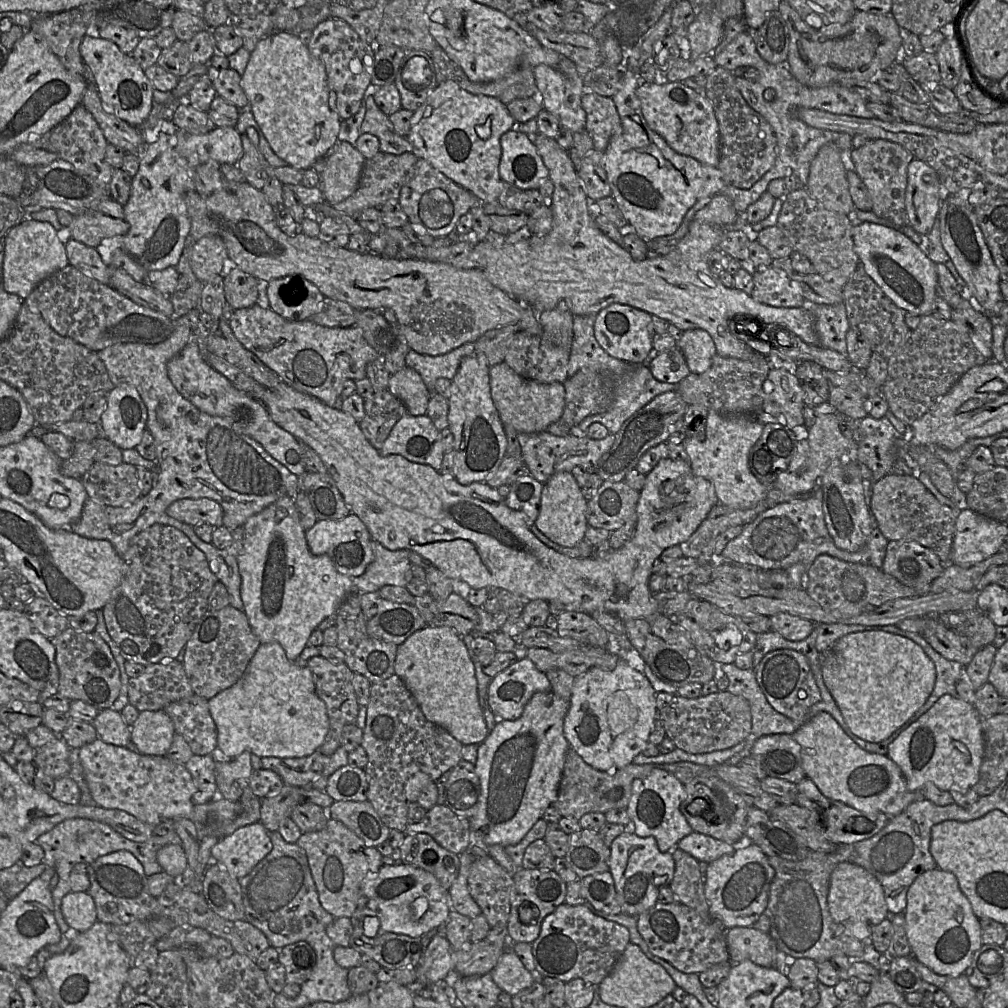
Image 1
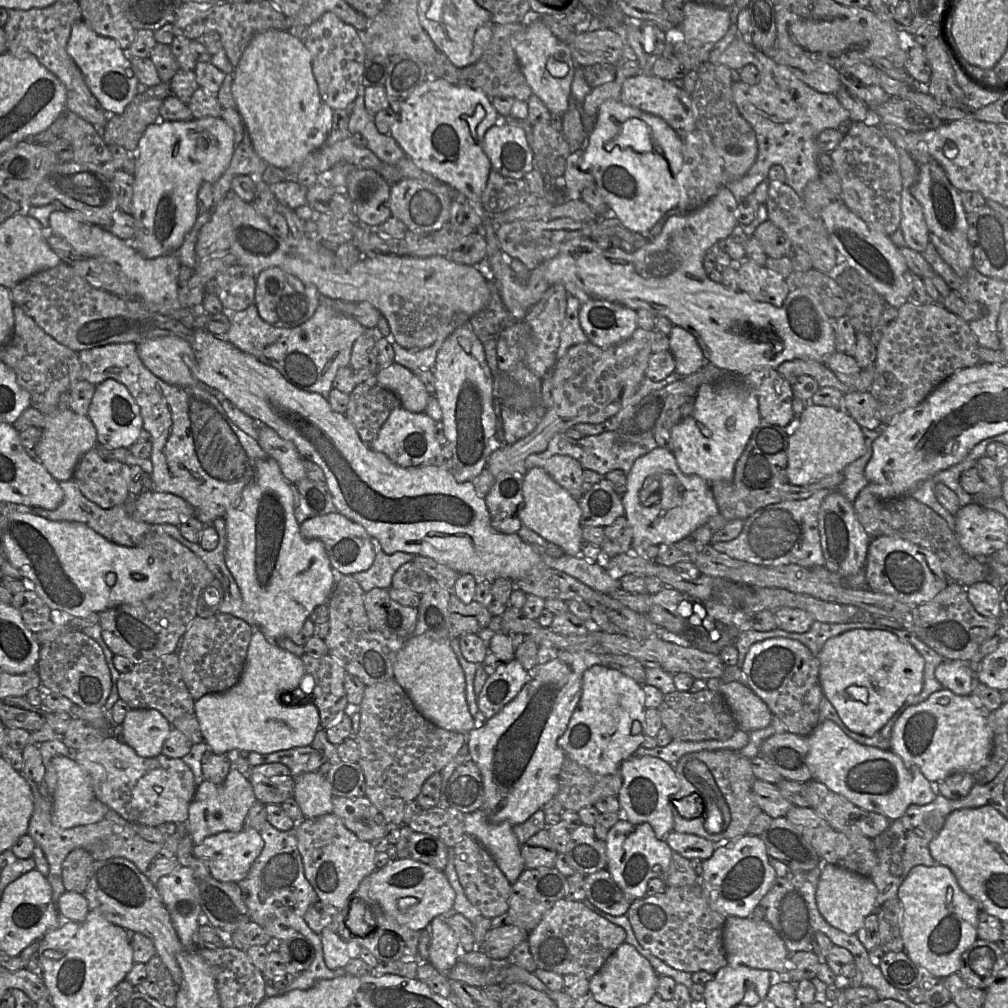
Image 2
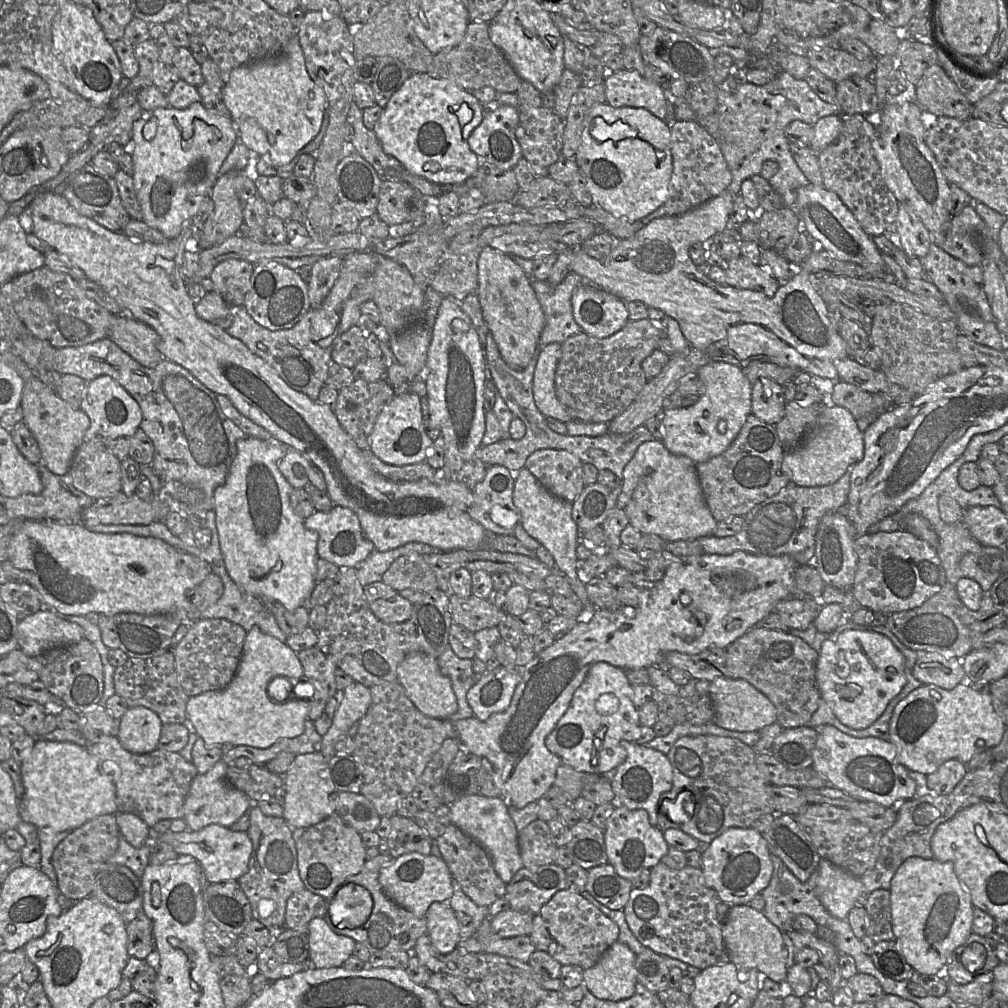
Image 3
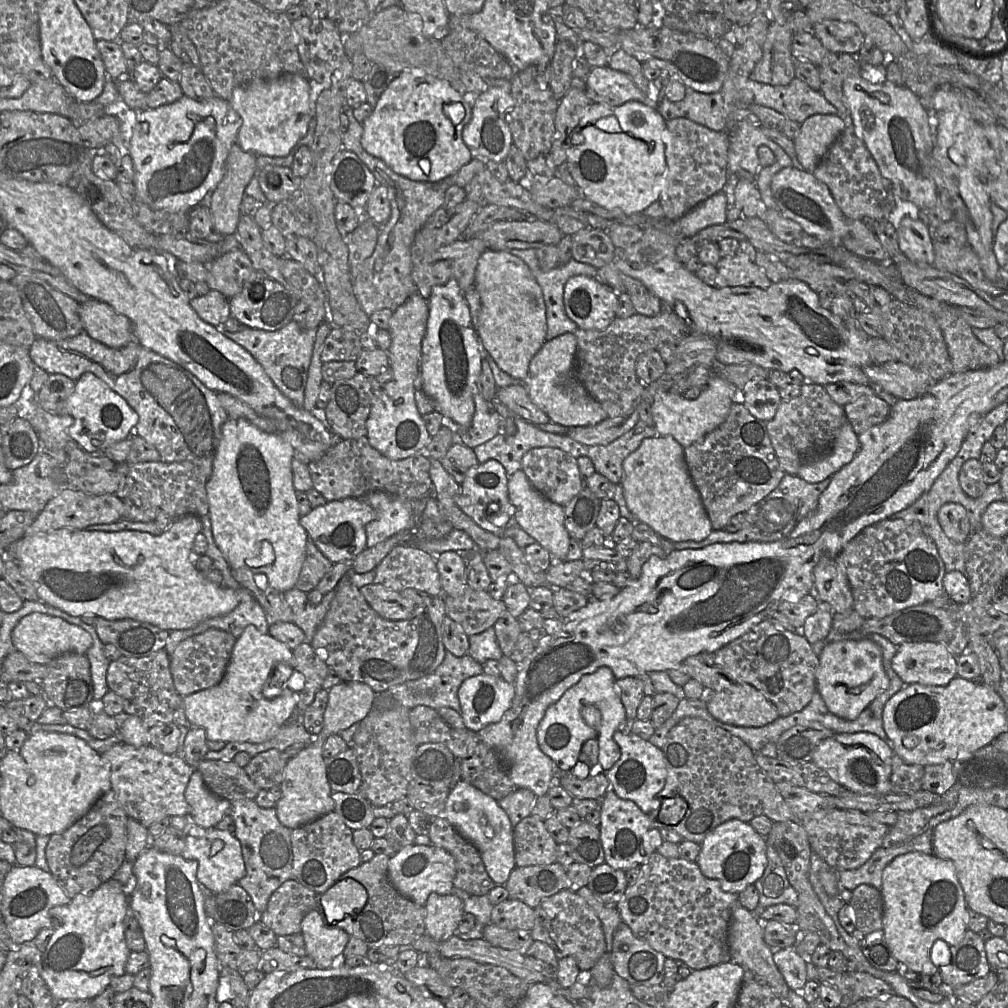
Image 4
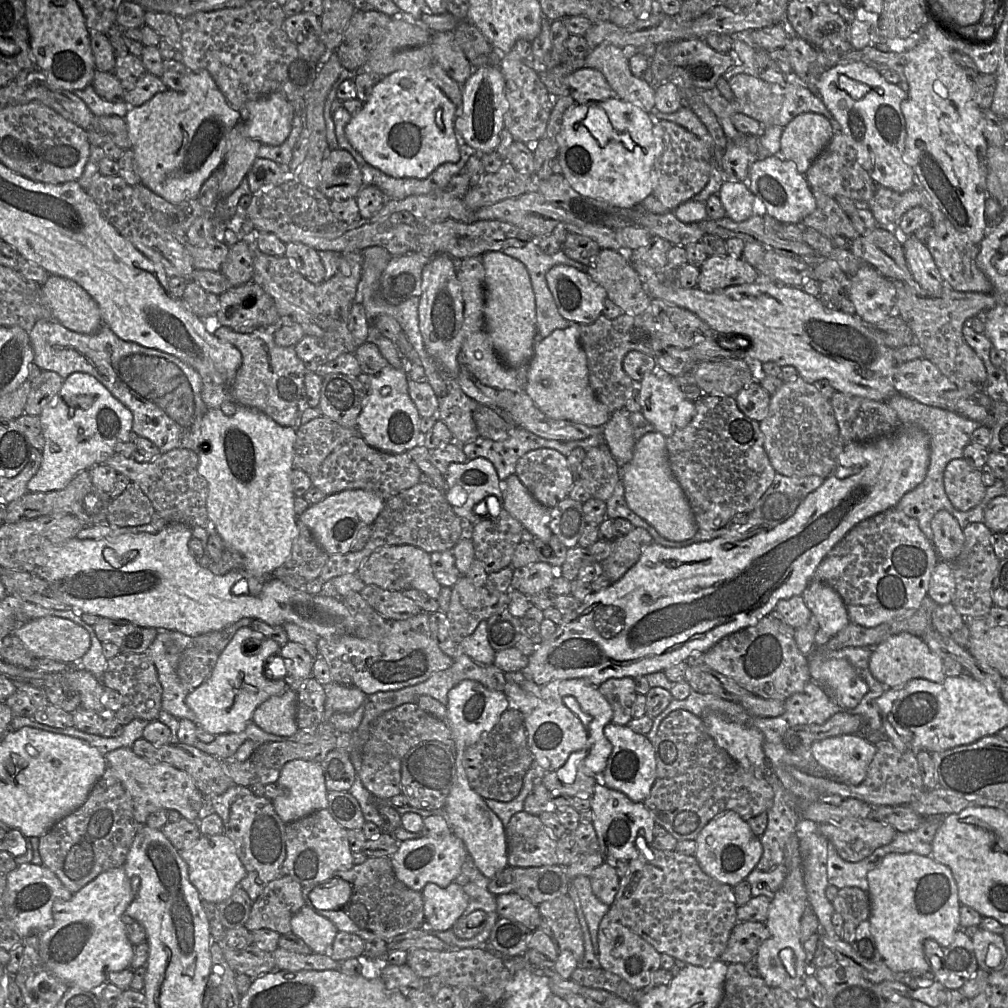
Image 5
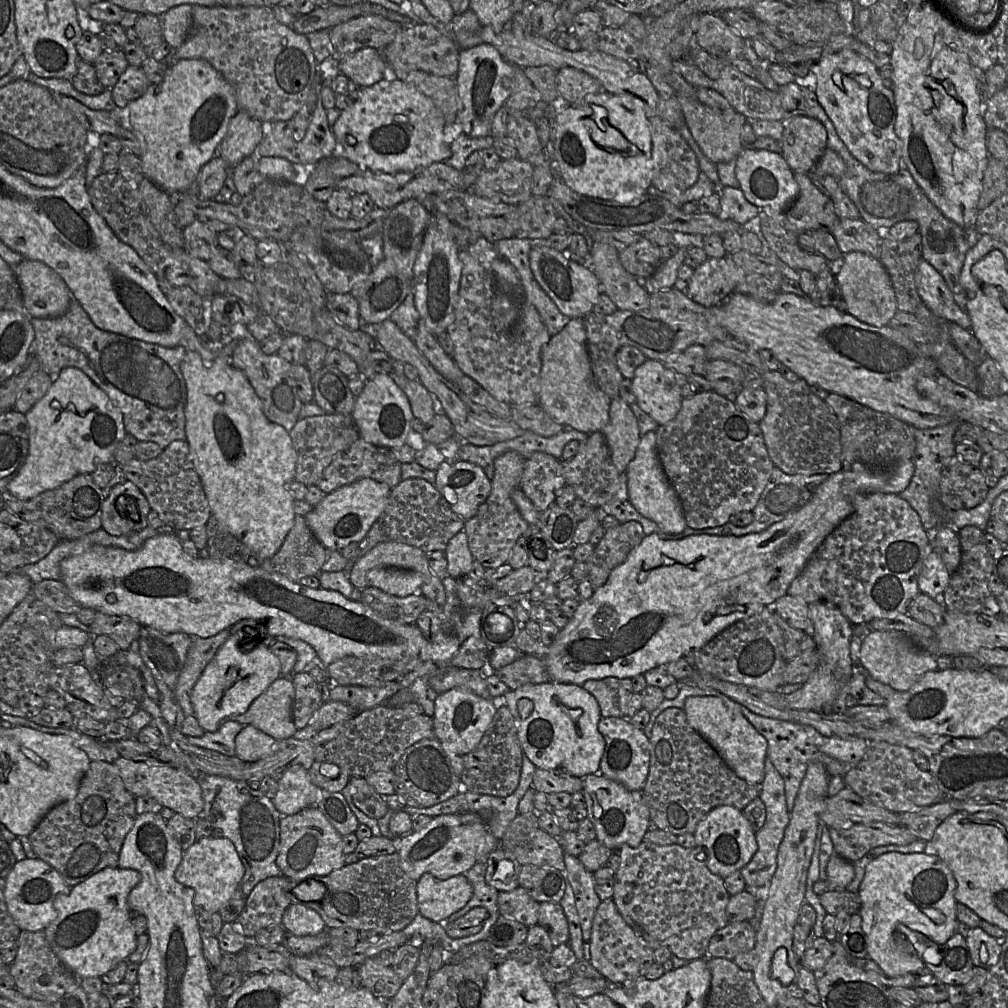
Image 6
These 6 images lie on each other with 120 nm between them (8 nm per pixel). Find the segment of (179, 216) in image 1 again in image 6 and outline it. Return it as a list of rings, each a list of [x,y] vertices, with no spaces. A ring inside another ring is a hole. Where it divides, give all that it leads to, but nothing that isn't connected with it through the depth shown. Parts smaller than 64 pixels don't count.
[[[195,58],[177,60],[174,64],[169,66],[163,80],[160,83],[151,84],[142,96],[131,101],[126,108],[117,109],[117,115],[119,112],[121,125],[124,128],[130,128],[141,143],[140,158],[145,177],[149,178],[160,188],[174,196],[177,194],[187,193],[197,186],[199,173],[202,167],[218,154],[218,149],[227,132],[229,121],[238,112],[238,110],[239,107],[231,85],[209,62],[204,59]]]

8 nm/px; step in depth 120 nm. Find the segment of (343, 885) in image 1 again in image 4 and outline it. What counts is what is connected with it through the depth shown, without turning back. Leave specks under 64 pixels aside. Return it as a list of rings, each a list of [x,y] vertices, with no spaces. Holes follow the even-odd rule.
[[[334,811],[291,830],[290,838],[294,879],[319,895],[341,880],[344,873],[362,863],[361,851],[353,843],[353,830]]]

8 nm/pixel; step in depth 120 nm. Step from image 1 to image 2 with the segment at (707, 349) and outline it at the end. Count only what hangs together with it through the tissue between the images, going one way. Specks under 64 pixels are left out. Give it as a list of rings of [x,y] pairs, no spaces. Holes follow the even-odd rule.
[[[674,325],[668,337],[670,341],[669,351],[675,360],[675,373],[687,377],[705,365],[703,351],[690,332]]]

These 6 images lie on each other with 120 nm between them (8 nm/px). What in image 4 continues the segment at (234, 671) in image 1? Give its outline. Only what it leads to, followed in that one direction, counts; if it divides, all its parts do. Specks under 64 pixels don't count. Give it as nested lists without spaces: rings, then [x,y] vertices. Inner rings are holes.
[[[210,628],[181,641],[170,657],[176,691],[185,697],[217,685],[224,677],[236,640],[229,632]]]

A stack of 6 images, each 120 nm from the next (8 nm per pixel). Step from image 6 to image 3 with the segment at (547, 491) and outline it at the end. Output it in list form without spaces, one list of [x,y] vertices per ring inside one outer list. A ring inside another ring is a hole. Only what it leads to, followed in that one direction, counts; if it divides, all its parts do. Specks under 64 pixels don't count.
[[[539,449],[526,460],[525,467],[553,496],[573,502],[583,491],[583,462],[561,449]]]

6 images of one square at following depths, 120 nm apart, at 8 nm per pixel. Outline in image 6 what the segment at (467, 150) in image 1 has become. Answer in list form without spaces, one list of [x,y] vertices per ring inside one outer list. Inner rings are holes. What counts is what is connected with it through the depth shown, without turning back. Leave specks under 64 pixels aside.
[[[387,75],[386,78],[381,79],[373,85],[366,86],[361,89],[359,97],[354,100],[353,104],[342,110],[341,115],[332,127],[333,134],[338,144],[343,148],[343,157],[357,164],[361,168],[368,168],[373,171],[379,171],[386,174],[393,174],[397,172],[410,172],[420,167],[426,167],[436,162],[444,162],[452,155],[451,146],[444,141],[445,120],[441,111],[434,105],[432,100],[424,95],[413,85],[406,83]]]

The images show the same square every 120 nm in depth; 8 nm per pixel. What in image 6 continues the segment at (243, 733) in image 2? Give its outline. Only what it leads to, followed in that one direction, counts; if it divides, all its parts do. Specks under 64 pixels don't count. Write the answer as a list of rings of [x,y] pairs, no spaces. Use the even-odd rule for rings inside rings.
[[[244,631],[231,634],[208,663],[191,692],[194,716],[205,732],[215,732],[223,719],[244,714],[252,702],[281,677],[281,662],[268,646],[244,639]]]

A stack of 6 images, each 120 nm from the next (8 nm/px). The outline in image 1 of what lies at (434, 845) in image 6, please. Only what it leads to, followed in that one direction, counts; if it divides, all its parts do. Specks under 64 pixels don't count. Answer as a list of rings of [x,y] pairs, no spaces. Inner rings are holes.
[[[401,863],[392,866],[383,865],[375,875],[368,878],[362,887],[356,908],[362,910],[362,914],[365,914],[365,916],[373,916],[379,919],[379,935],[385,932],[393,932],[420,937],[428,931],[442,929],[449,917],[451,902],[449,890],[443,888],[433,874],[421,868]]]

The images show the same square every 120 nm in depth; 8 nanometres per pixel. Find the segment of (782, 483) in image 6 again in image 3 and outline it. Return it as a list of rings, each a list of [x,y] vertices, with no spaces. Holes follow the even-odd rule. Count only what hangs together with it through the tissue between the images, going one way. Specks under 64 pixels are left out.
[[[850,470],[836,482],[823,486],[802,487],[788,483],[774,496],[756,505],[744,517],[742,529],[732,536],[708,535],[698,539],[705,553],[729,555],[745,551],[754,555],[789,555],[798,565],[813,565],[815,538],[821,519],[830,512],[837,512],[848,499]]]

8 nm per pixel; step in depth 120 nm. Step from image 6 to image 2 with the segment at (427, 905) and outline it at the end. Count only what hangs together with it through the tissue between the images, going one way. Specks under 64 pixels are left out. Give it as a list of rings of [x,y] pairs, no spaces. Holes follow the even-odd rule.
[[[443,916],[429,924],[431,933],[428,961],[442,974],[447,973],[460,959],[461,951],[455,933]]]

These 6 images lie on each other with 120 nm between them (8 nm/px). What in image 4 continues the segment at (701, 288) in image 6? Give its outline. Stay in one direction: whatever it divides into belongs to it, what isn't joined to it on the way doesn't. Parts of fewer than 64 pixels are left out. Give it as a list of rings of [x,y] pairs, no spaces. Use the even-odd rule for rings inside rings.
[[[738,255],[721,257],[715,266],[717,277],[714,287],[758,287],[768,288],[772,282],[764,270],[747,257]]]

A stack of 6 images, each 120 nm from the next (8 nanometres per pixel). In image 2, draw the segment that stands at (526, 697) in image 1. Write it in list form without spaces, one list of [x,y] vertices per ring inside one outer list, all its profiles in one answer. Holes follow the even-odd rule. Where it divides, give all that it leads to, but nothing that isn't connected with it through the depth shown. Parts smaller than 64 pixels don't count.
[[[516,659],[504,662],[488,676],[477,695],[477,706],[486,720],[511,702],[530,679],[530,671],[525,670]]]

